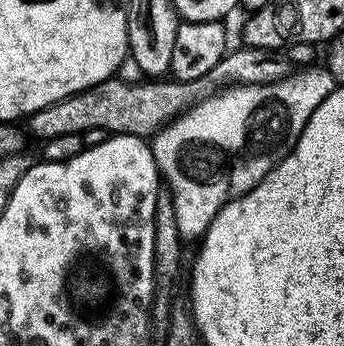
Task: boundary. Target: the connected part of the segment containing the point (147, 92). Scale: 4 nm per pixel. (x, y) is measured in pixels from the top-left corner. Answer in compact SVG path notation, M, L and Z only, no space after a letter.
M252 46L238 49L232 49L224 54L217 65L209 68L209 72L205 72L205 76L188 82L124 80L119 76L106 78L101 84L93 84L93 88L85 88L65 100L57 100L41 108L36 114L30 115L31 130L39 140L84 134L90 130L105 130L108 135L151 136L183 114L188 107L196 106L201 100L205 100L210 94L222 88L234 84L256 86L265 82L276 82L292 73L291 63L278 50L262 50Z

